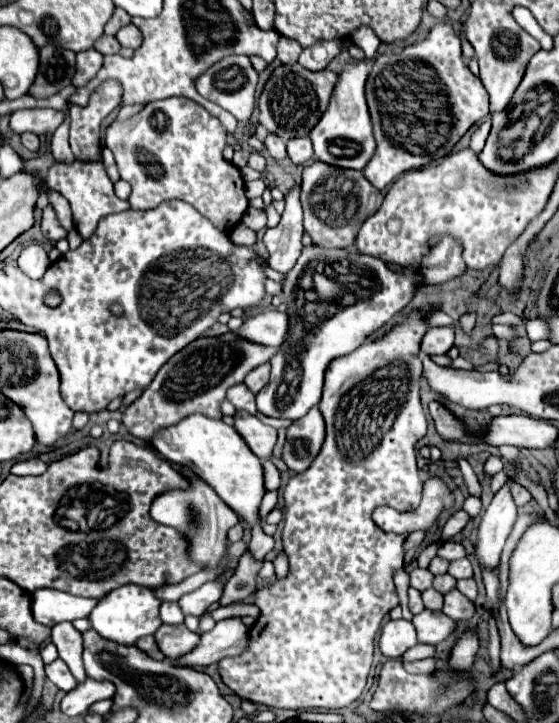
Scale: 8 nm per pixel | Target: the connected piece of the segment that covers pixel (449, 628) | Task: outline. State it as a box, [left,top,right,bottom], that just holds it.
[412,610,456,644]

